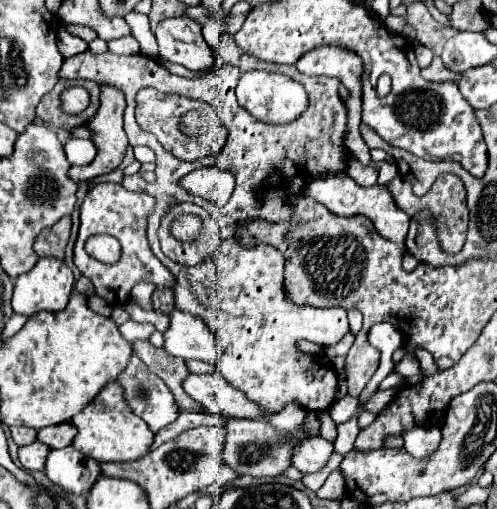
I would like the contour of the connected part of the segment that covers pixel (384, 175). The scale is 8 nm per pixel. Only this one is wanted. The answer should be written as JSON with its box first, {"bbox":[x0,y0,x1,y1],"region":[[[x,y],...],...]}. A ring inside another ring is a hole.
{"bbox":[294,46,398,184],"region":[[[322,46],[318,50],[310,50],[308,54],[304,54],[296,64],[294,64],[300,72],[308,74],[308,76],[334,76],[338,78],[348,90],[350,90],[350,98],[348,98],[348,150],[356,154],[356,158],[364,164],[364,166],[376,166],[378,168],[378,184],[386,184],[388,180],[392,180],[398,174],[398,168],[394,164],[388,162],[376,162],[370,158],[370,150],[366,146],[366,142],[362,140],[358,126],[360,126],[360,106],[362,106],[362,98],[360,98],[360,76],[362,76],[362,62],[356,54],[352,54],[350,50],[342,50],[338,46]]]}

